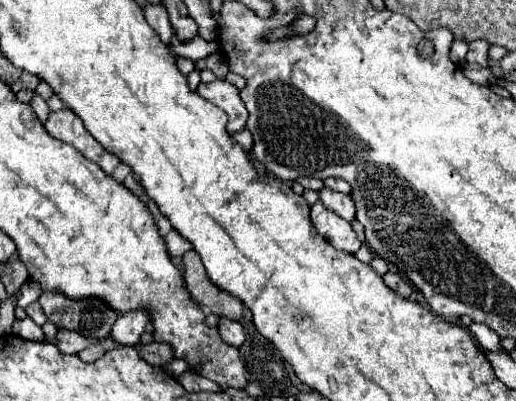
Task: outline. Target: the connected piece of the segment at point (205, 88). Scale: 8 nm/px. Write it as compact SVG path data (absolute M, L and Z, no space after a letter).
M217 79L213 83L199 83L197 93L211 101L213 105L221 107L227 115L229 115L229 123L227 123L227 131L235 133L245 129L247 125L247 109L239 97L239 89L223 79Z

